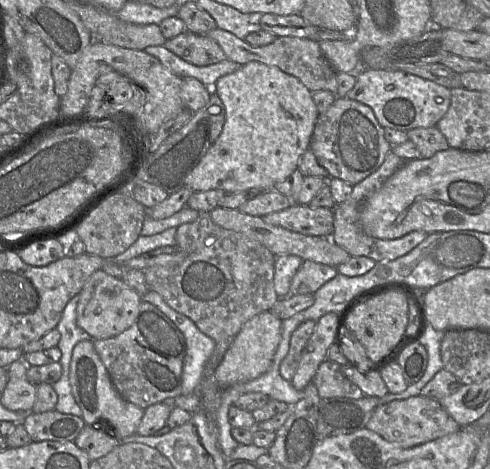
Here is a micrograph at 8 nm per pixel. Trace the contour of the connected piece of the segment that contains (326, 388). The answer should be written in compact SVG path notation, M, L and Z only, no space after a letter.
M325 360L319 365L312 383L322 399L332 397L359 399L364 396L363 391L343 375L341 365L331 360Z

